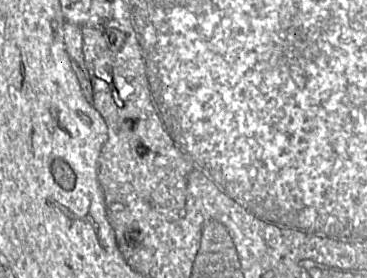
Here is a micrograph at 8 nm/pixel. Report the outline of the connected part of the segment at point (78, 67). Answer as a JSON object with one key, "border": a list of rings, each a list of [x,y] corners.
{"border":[[[66,21],[64,24],[64,42],[82,91],[85,97],[92,101],[93,86],[83,53],[82,27]]]}

